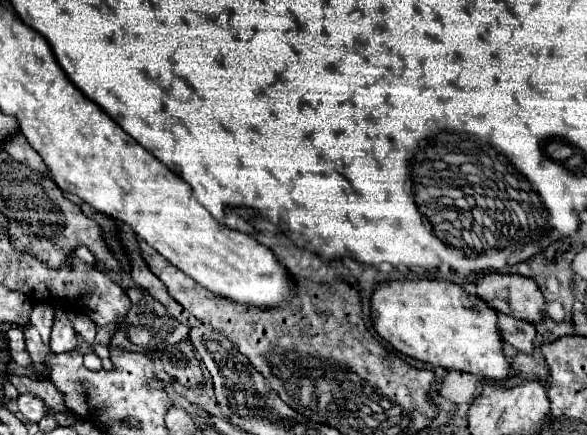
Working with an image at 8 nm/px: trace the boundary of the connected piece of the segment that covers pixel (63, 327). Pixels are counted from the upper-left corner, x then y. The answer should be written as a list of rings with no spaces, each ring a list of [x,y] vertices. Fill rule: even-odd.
[[[56,315],[54,317],[54,327],[52,327],[52,339],[50,339],[50,349],[54,353],[68,353],[78,349],[78,337],[76,331],[66,315]]]

